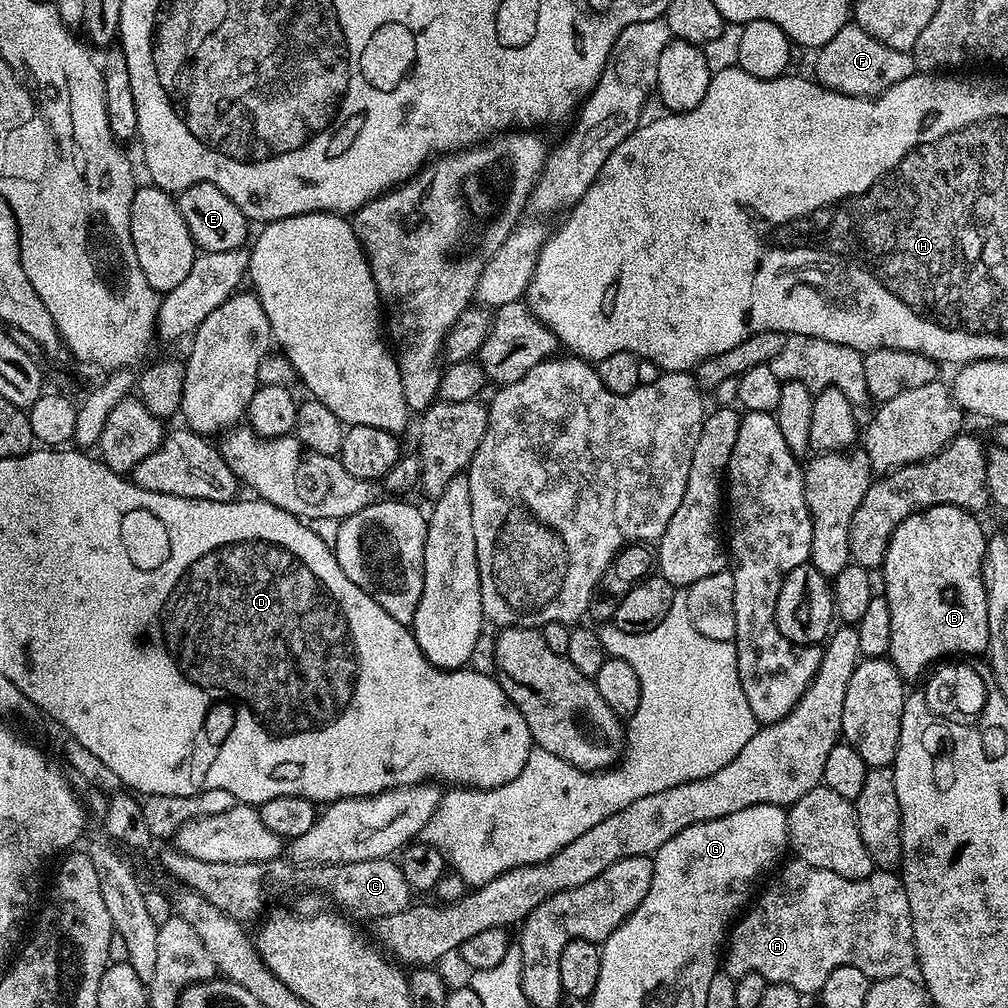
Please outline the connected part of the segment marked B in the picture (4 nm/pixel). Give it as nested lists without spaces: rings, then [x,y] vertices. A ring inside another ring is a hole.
[[[935,505],[923,512],[910,514],[898,525],[894,530],[894,534],[888,540],[888,549],[884,555],[882,565],[882,573],[884,572],[882,595],[888,599],[888,605],[890,606],[890,650],[888,651],[888,656],[892,661],[892,665],[896,667],[897,677],[903,678],[905,676],[908,680],[914,679],[915,676],[921,675],[920,677],[923,677],[933,665],[943,661],[945,658],[976,658],[979,652],[981,655],[988,651],[988,639],[990,638],[990,630],[988,629],[988,592],[984,588],[984,552],[988,548],[988,540],[986,535],[984,536],[983,526],[975,518],[977,517],[971,511],[960,508],[957,505]]]

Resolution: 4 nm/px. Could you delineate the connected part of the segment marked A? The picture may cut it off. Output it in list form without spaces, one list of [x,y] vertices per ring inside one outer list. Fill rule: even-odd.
[[[797,858],[790,860],[781,870],[780,877],[769,886],[768,892],[762,893],[760,897],[757,895],[756,905],[754,900],[751,907],[735,921],[726,940],[723,971],[733,977],[757,972],[773,984],[794,986],[794,990],[802,994],[816,994],[822,982],[826,982],[830,970],[838,966],[858,966],[858,970],[862,970],[862,974],[873,981],[905,975],[909,971],[908,967],[916,964],[910,898],[906,898],[904,881],[895,871],[875,870],[861,880],[851,880],[830,870],[810,866]]]

